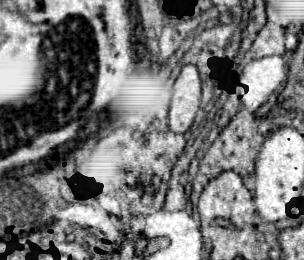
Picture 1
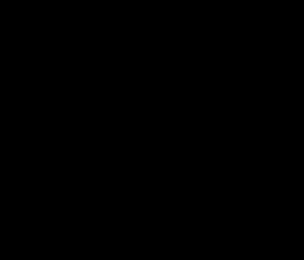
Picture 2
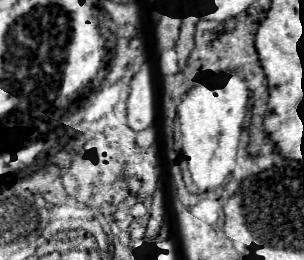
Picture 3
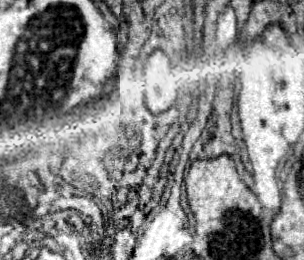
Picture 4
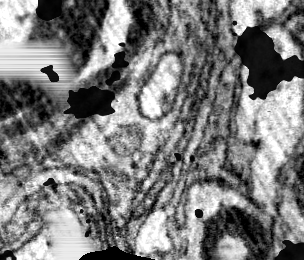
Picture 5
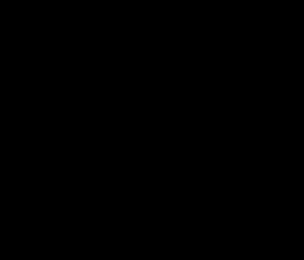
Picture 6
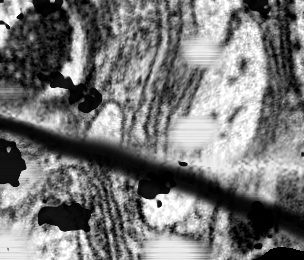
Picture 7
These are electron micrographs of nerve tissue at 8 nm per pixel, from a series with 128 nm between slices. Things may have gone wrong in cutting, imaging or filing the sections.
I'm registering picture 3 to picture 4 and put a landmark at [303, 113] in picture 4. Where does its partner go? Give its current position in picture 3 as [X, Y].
[241, 136]

